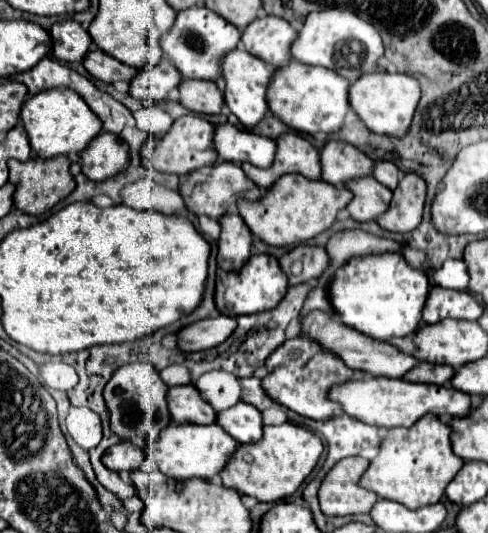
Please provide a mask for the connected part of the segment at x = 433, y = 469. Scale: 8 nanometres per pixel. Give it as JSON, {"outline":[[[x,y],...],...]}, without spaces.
{"outline":[[[425,414],[425,418],[409,430],[389,430],[379,446],[379,454],[371,460],[359,484],[377,496],[401,502],[411,510],[437,504],[445,494],[447,484],[463,466],[463,460],[451,450],[449,436],[451,426],[433,418],[433,414]]]}

